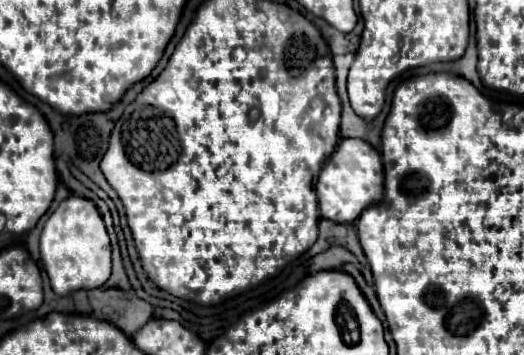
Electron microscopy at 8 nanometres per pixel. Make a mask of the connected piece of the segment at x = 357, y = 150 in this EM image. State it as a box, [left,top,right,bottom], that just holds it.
[317,138,383,222]

